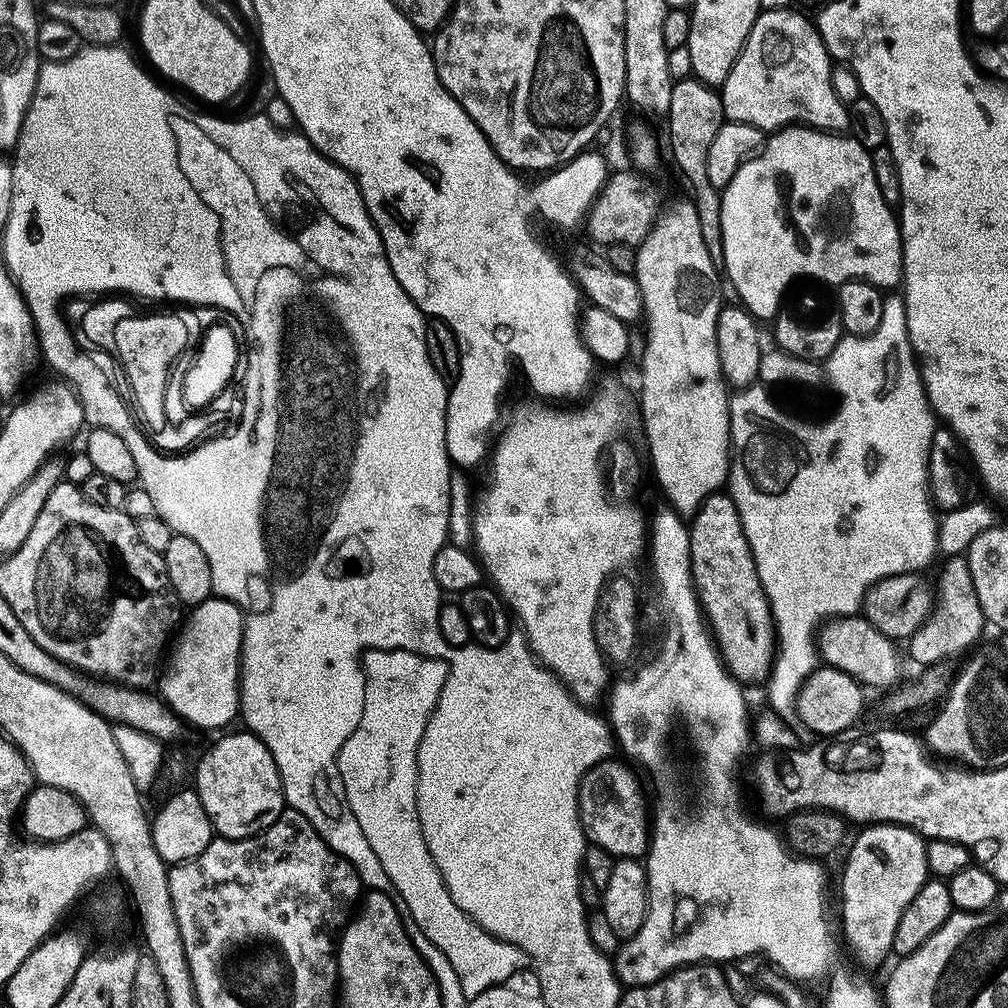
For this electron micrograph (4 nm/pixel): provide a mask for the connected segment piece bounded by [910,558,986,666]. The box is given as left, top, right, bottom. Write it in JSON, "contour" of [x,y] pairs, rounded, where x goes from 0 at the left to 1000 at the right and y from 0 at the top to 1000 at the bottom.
{"contour":[[[944,554],[939,559],[933,571],[933,587],[931,583],[927,606],[903,636],[906,653],[913,659],[925,659],[921,661],[933,661],[936,655],[944,655],[954,650],[959,643],[971,637],[972,630],[978,624],[976,606],[970,597],[970,585],[964,576],[959,555]]]}

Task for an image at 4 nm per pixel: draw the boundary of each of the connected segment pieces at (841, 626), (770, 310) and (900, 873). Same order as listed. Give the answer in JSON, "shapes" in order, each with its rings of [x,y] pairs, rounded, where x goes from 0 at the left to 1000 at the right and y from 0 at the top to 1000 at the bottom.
{"shapes":[[[[833,613],[825,619],[817,627],[817,632],[813,632],[812,639],[817,642],[817,651],[822,660],[838,667],[841,671],[852,675],[854,680],[865,683],[881,683],[885,685],[894,678],[893,675],[893,651],[889,648],[890,640],[882,635],[880,631],[876,631],[867,620],[862,619],[857,613]]],[[[797,125],[780,127],[777,131],[769,132],[759,142],[758,150],[753,155],[738,163],[736,169],[732,169],[728,181],[724,181],[724,185],[717,188],[716,197],[718,200],[718,211],[716,212],[718,260],[716,266],[720,271],[721,281],[723,278],[727,288],[734,293],[733,301],[745,313],[749,313],[751,318],[769,318],[774,312],[775,301],[779,297],[778,289],[789,278],[794,278],[797,274],[802,278],[814,278],[815,281],[826,282],[826,284],[832,284],[844,278],[858,278],[860,282],[866,282],[874,288],[889,288],[897,281],[897,235],[893,233],[893,219],[890,211],[887,209],[886,203],[881,202],[879,196],[875,196],[875,188],[871,185],[871,177],[867,173],[865,152],[856,147],[850,139],[846,139],[840,134],[812,131],[808,127]]],[[[867,817],[856,822],[857,825],[845,837],[841,858],[837,861],[837,929],[853,956],[869,960],[880,948],[886,947],[887,927],[891,927],[891,915],[895,907],[911,891],[911,883],[923,872],[921,863],[921,837],[916,829],[903,821],[893,821],[889,817]]]]}

